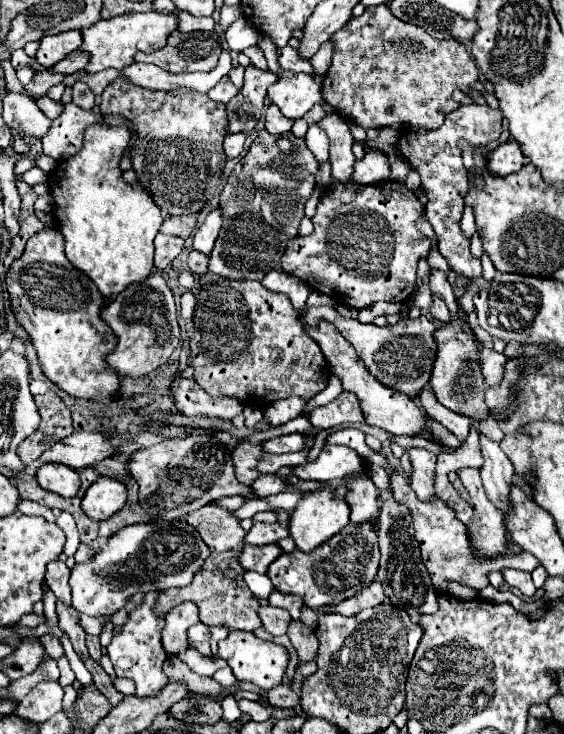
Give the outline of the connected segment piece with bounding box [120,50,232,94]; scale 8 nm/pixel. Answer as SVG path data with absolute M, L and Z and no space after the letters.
M224 50L214 70L208 74L170 74L154 64L132 64L120 72L120 78L130 80L134 86L152 90L152 92L174 92L174 90L192 90L192 92L208 92L222 76L232 68L230 52Z

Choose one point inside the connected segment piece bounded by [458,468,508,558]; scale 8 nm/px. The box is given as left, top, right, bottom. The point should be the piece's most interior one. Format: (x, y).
(486, 531)

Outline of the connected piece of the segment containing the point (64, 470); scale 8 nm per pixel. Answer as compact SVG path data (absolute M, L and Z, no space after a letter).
M42 464L36 474L40 486L48 492L56 492L64 498L72 498L80 490L80 476L76 470L64 464Z

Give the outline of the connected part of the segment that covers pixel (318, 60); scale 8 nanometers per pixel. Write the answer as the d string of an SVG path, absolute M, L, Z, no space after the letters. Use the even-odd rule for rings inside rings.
M324 42L320 50L310 58L310 64L314 68L314 76L324 76L330 68L330 58L332 58L332 42Z

